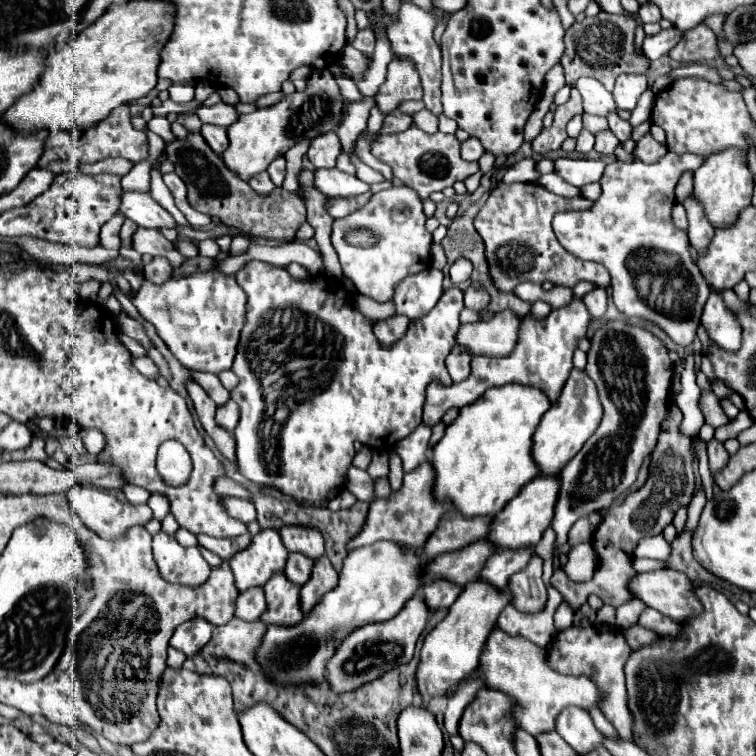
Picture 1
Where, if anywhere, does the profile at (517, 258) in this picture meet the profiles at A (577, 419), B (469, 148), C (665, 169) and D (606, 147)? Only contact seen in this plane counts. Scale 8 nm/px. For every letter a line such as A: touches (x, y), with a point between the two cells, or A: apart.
A: apart
B: apart
C: touches (572, 253)
D: apart

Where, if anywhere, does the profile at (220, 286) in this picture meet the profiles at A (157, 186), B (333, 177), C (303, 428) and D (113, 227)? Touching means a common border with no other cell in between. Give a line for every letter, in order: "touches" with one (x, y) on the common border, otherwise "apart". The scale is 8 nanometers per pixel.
A: apart
B: apart
C: touches (244, 317)
D: apart

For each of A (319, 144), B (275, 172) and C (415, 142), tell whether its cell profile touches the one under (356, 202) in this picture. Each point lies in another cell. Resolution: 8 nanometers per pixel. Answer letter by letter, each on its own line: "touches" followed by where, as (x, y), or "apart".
A: apart
B: apart
C: apart

